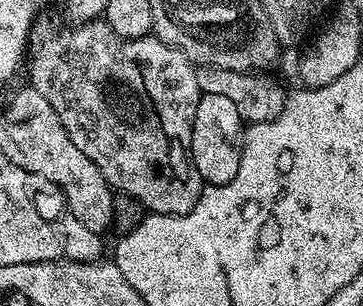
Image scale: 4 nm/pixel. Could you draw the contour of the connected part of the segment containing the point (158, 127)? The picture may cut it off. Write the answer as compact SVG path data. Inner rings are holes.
M42 19L37 20L32 26L26 54L28 77L32 80L29 81L31 88L36 89L38 95L42 95L42 99L46 99L46 103L50 103L50 107L54 107L62 127L66 127L66 135L70 135L70 139L74 139L74 147L78 147L78 151L82 151L82 155L86 155L86 159L90 159L90 163L94 163L98 167L98 171L102 171L106 183L111 185L117 194L125 193L126 196L141 201L148 213L165 213L171 217L186 215L196 206L201 191L206 187L198 175L198 167L194 167L192 148L190 147L192 128L194 127L194 111L198 111L198 103L202 96L196 78L197 66L193 65L184 54L170 48L165 41L161 41L155 35L126 39L115 33L103 19L76 23L73 26L69 33L63 33L56 25L47 25Z

